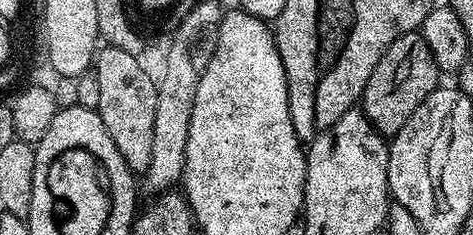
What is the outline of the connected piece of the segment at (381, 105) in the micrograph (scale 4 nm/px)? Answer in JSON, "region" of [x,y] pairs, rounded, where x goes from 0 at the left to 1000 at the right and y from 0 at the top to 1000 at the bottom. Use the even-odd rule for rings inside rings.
{"region":[[[890,140],[856,145],[829,170],[829,187],[820,187],[812,238],[803,238],[803,272],[795,272],[795,289],[786,289],[786,323],[778,323],[778,357],[761,421],[761,464],[801,570],[831,579],[846,562],[846,545],[854,545],[854,528],[863,528],[871,477],[879,477],[879,460],[888,460],[888,443],[896,443],[901,413],[915,383],[926,379],[928,362],[926,277],[913,221],[905,221],[905,187],[896,187]]]}

